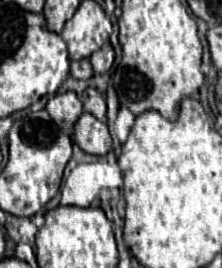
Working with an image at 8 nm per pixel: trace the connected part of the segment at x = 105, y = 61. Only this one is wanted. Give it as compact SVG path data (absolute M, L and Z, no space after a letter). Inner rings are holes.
M105 44L89 58L95 74L108 72L115 60L115 52L110 44Z

